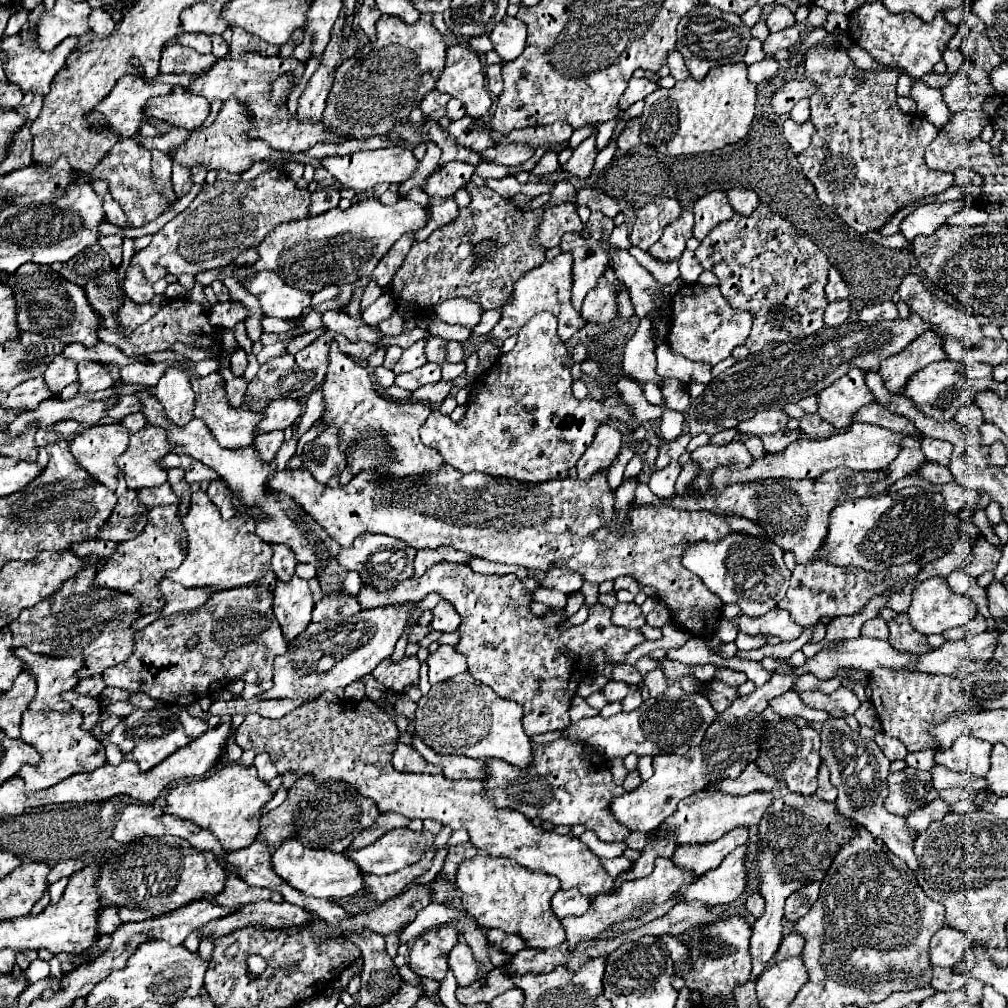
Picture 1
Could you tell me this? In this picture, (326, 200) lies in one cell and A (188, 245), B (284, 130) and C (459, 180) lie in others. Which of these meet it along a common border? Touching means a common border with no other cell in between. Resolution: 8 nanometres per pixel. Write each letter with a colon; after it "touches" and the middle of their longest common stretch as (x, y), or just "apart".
A: touches (308, 205)
B: apart
C: apart

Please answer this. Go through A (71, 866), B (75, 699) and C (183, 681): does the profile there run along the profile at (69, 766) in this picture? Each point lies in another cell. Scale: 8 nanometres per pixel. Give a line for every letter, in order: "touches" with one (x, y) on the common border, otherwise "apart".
A: apart
B: touches (81, 720)
C: apart

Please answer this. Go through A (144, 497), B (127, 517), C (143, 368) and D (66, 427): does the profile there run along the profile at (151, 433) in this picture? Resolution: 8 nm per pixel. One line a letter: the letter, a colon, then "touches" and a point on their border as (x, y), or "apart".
A: touches (150, 487)
B: touches (125, 482)
C: apart
D: apart

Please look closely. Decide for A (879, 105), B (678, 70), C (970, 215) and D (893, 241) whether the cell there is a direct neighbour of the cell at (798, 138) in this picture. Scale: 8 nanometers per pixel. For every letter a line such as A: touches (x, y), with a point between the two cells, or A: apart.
A: touches (811, 137)
B: apart
C: apart
D: apart

